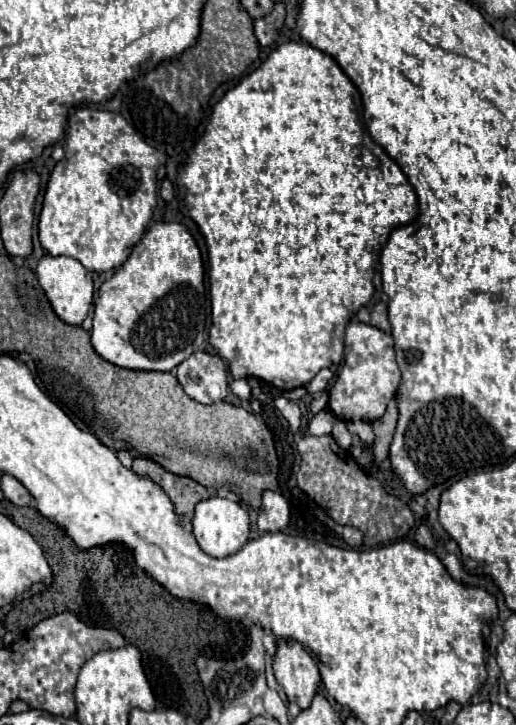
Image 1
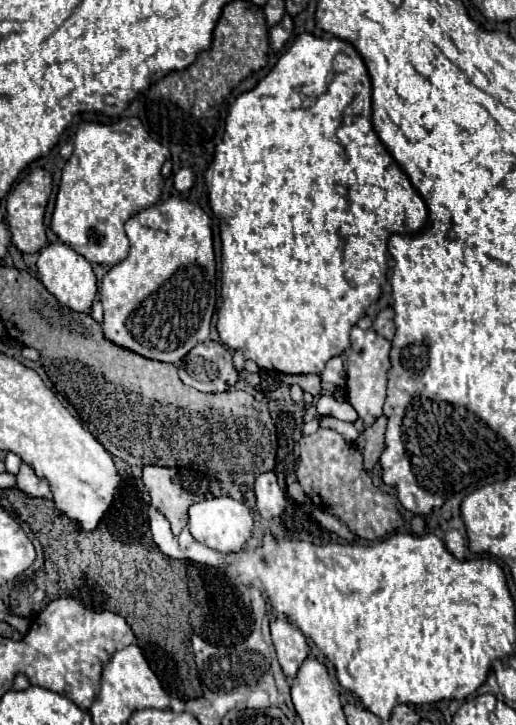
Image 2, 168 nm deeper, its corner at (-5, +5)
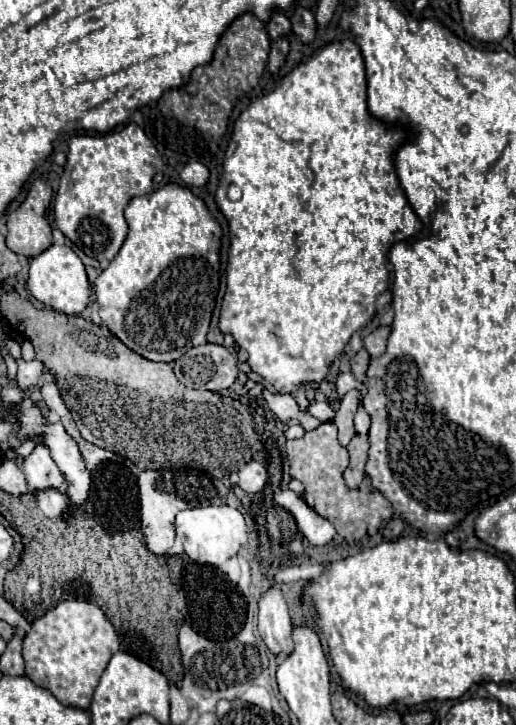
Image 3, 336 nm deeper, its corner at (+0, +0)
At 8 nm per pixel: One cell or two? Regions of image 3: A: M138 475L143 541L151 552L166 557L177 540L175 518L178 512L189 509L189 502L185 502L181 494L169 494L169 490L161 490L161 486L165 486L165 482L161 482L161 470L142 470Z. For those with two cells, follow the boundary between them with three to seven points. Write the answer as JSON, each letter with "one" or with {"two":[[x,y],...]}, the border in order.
{"A":"one"}

